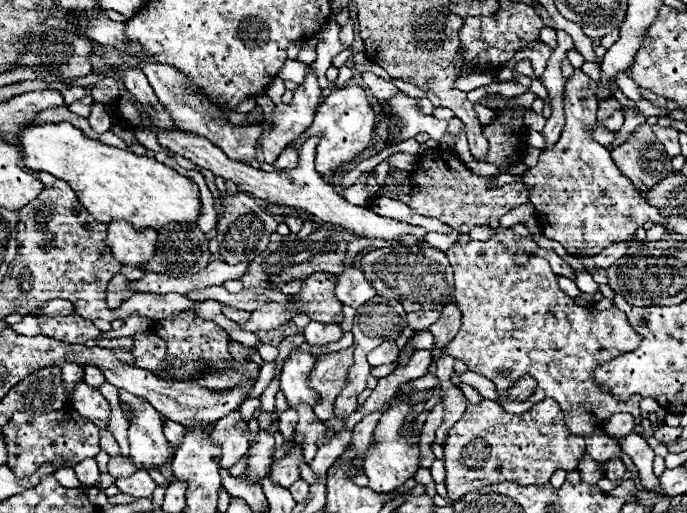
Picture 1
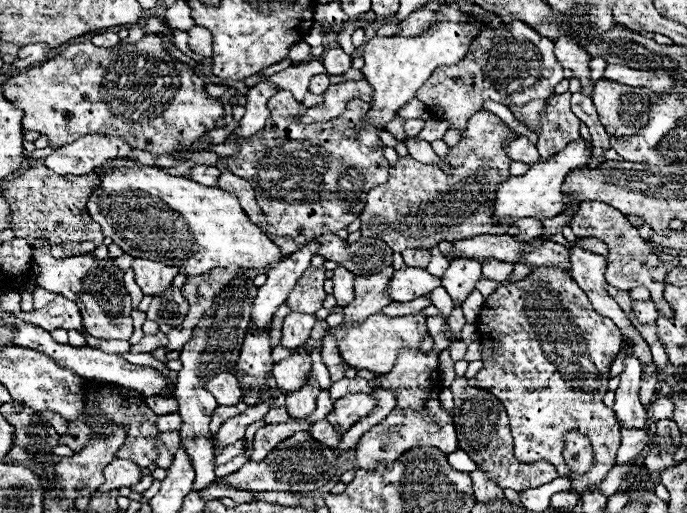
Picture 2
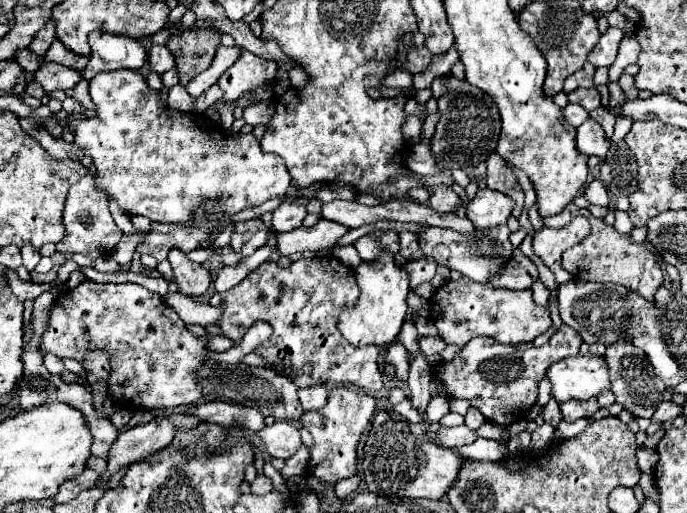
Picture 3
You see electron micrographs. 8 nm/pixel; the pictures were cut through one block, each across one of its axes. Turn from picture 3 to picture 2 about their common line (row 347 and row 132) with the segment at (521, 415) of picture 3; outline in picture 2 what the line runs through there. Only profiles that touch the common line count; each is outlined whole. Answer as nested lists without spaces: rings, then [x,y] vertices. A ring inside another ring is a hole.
[[[570,92],[560,94],[560,104],[546,104],[542,114],[542,132],[538,134],[538,150],[542,160],[564,150],[580,138],[580,120],[570,110]],[[480,110],[468,122],[468,128],[462,132],[458,146],[450,150],[450,156],[444,158],[452,166],[452,174],[442,172],[436,164],[420,164],[414,158],[398,158],[398,164],[390,168],[390,180],[380,188],[372,188],[368,192],[366,208],[360,214],[364,236],[376,236],[384,240],[394,252],[402,252],[404,248],[432,248],[440,240],[462,240],[468,236],[480,234],[504,234],[514,220],[504,220],[504,224],[494,224],[492,220],[492,192],[496,192],[496,184],[510,176],[510,158],[504,152],[504,140],[508,136],[516,136],[496,114]]]

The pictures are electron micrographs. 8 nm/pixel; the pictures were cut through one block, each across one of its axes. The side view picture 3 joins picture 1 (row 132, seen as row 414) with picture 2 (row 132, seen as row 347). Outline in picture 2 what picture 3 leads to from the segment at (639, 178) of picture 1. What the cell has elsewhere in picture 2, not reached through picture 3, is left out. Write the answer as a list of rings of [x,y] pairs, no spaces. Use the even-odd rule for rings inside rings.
[[[598,80],[594,106],[608,134],[630,136],[648,122],[650,96],[644,88],[632,88],[612,80]]]

